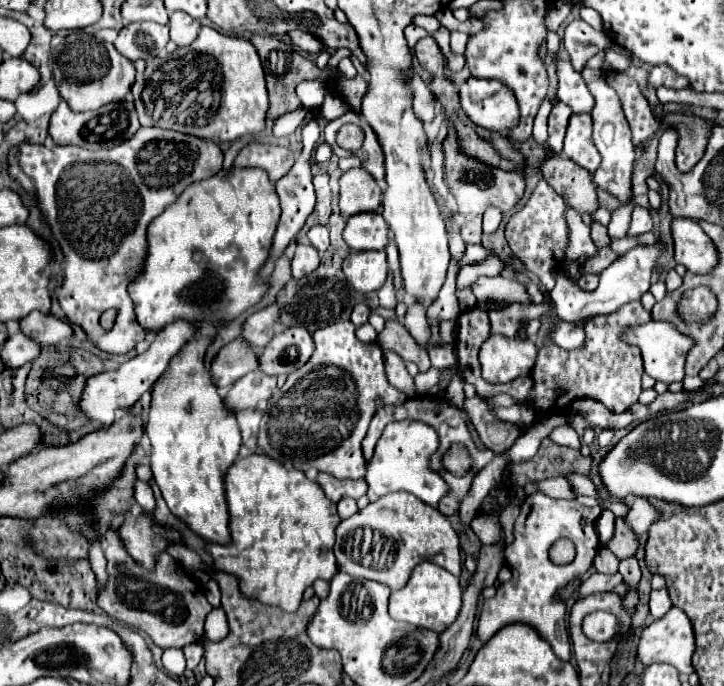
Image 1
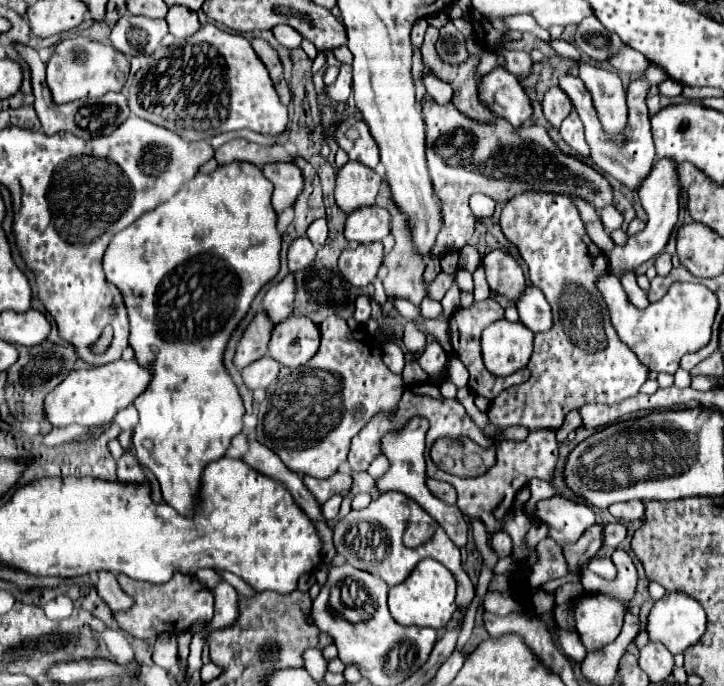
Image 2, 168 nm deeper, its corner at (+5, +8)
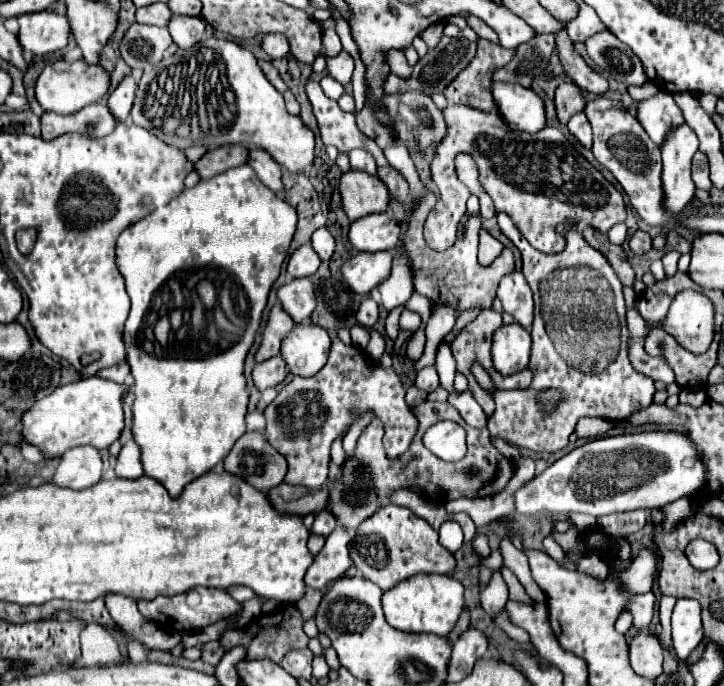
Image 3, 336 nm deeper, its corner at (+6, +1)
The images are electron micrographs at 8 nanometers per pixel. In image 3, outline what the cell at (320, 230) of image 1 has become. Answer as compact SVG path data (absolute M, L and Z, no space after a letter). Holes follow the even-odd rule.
M320 227L312 235L312 247L320 255L320 259L330 259L334 253L334 237L326 227Z

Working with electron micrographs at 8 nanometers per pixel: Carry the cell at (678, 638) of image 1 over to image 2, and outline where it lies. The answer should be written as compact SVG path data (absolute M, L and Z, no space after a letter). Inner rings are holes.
M677 592L667 594L661 600L657 600L655 606L651 608L651 614L649 614L649 620L647 620L647 632L649 632L649 640L665 644L671 654L685 652L689 646L697 644L699 638L703 636L703 632L705 632L705 612L703 612L701 604L697 600L693 600L691 596L677 594Z

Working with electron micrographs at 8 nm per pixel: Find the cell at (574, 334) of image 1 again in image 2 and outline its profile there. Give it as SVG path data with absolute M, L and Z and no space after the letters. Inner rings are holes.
M527 284L525 290L521 292L521 296L515 300L517 312L519 312L519 320L533 332L545 332L553 326L553 314L551 314L551 306L547 304L543 292L533 286Z

